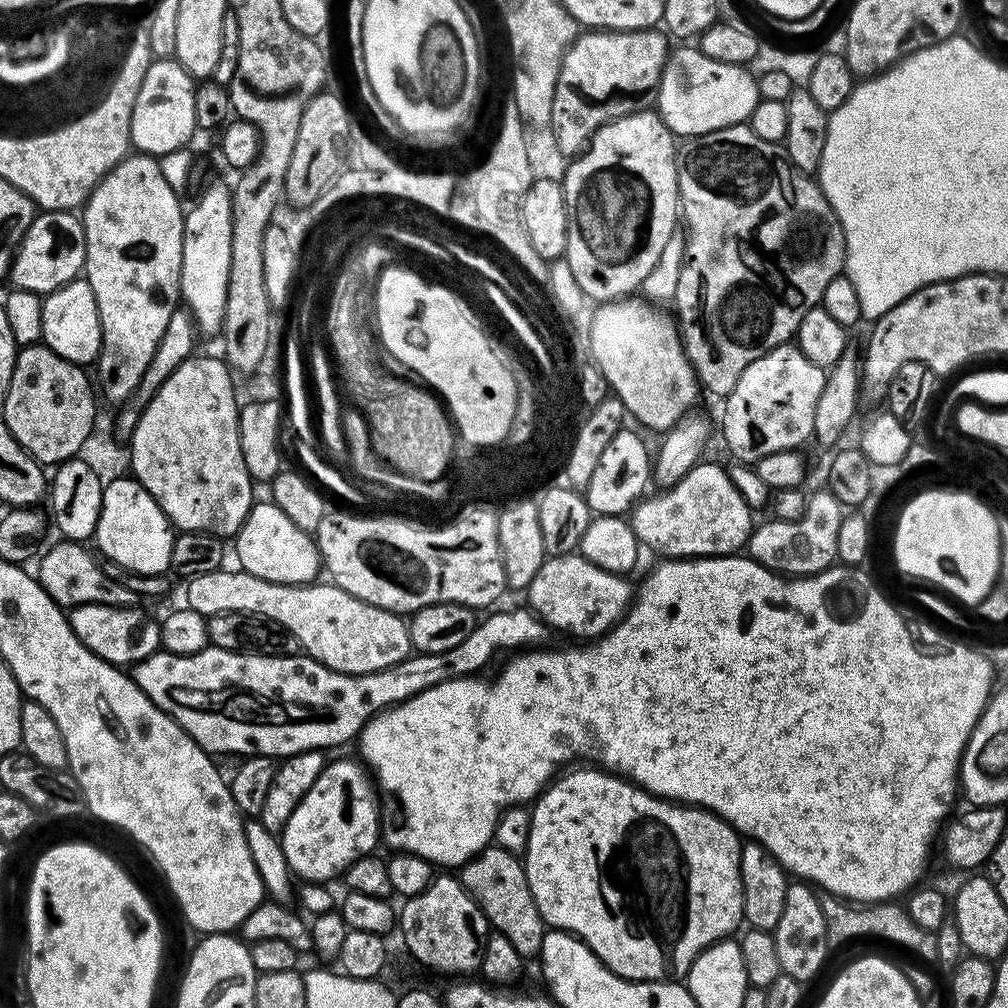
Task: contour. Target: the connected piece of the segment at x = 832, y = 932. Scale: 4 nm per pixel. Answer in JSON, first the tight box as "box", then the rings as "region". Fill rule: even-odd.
{"box":[820,894,939,961],"region":[[[827,894],[820,896],[822,914],[826,918],[826,934],[829,945],[848,944],[851,940],[860,940],[863,936],[876,936],[886,934],[887,938],[894,940],[898,936],[898,944],[908,952],[921,956],[924,960],[935,961],[939,954],[937,944],[937,933],[923,928],[914,917],[911,916],[907,907],[886,904],[881,907],[879,904],[857,906],[852,902],[845,902],[837,897]],[[898,930],[898,934],[896,932]]]}

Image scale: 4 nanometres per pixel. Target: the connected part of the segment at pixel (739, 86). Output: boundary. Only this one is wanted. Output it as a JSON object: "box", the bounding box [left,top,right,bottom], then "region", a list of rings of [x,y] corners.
{"box":[656,46,761,138],"region":[[[680,46],[669,55],[656,87],[657,109],[665,124],[677,137],[691,138],[751,121],[752,112],[761,101],[757,77],[751,76],[747,67],[718,62],[695,47],[688,47],[692,46]]]}

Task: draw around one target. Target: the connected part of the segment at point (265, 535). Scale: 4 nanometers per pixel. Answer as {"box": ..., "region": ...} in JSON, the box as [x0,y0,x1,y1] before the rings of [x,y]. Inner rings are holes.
{"box":[234,502,322,584],"region":[[[265,502],[253,503],[248,512],[246,522],[234,537],[236,556],[240,559],[239,567],[263,580],[275,584],[310,584],[322,572],[320,551],[316,548],[316,541],[309,533],[302,531],[278,505]]]}

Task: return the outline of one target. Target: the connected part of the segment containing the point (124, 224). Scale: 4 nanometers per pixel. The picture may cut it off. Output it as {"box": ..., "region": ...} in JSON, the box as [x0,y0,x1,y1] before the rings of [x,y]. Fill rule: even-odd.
{"box":[82,154,186,406],"region":[[[129,154],[101,178],[82,205],[85,238],[83,271],[90,290],[94,290],[102,326],[102,346],[95,365],[100,375],[98,388],[102,396],[104,391],[105,398],[115,406],[131,401],[136,387],[142,382],[142,374],[146,374],[154,354],[165,343],[164,335],[172,324],[176,303],[179,305],[182,300],[180,271],[186,212],[184,208],[180,209],[180,200],[174,189],[174,184],[160,169],[157,157]]]}

